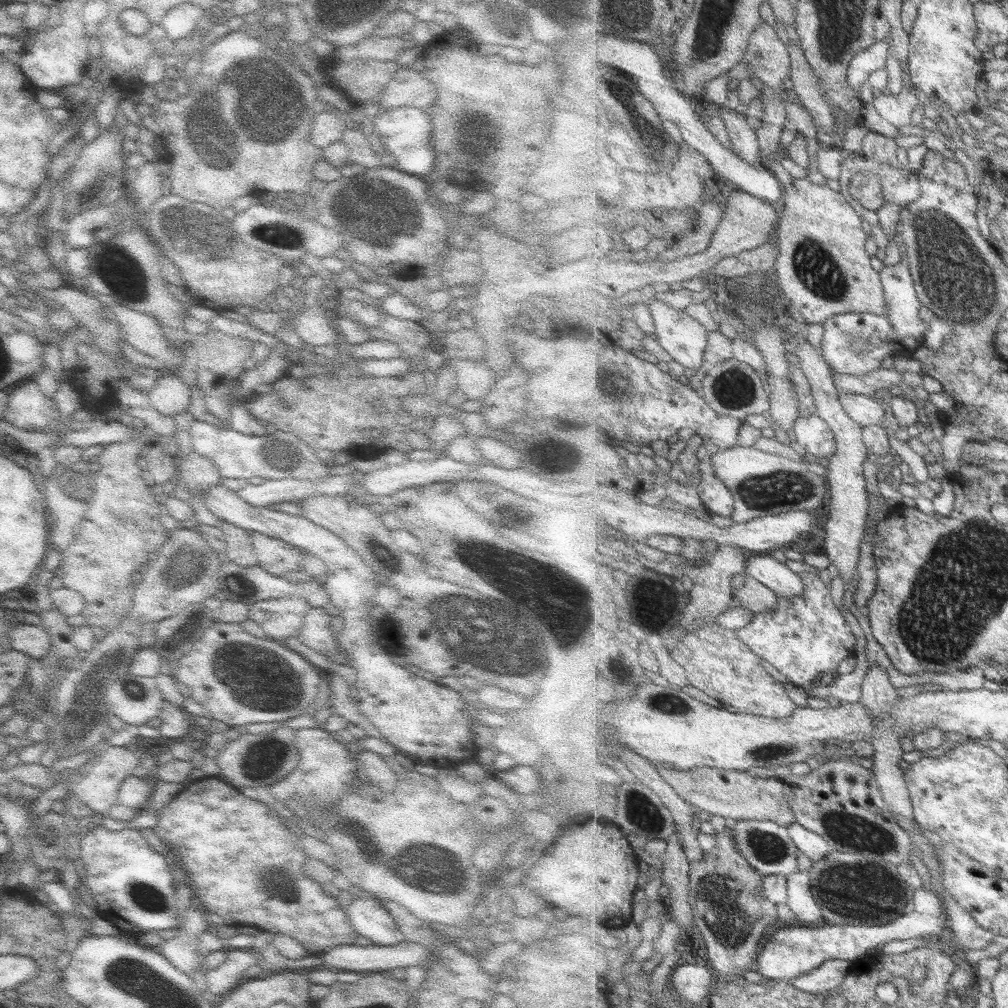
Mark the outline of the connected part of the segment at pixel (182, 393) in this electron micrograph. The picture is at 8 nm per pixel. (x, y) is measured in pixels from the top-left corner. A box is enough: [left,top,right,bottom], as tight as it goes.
[148,372,190,419]

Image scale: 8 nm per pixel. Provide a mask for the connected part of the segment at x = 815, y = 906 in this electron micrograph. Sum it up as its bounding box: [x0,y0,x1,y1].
[787,870,826,927]

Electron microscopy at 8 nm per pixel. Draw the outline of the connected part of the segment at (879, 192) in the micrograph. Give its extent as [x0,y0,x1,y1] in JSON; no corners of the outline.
[850,174,886,211]

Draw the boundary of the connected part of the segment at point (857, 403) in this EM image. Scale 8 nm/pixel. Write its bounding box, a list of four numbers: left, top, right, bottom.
[840,392,886,427]

